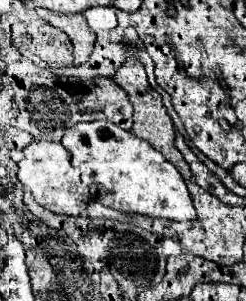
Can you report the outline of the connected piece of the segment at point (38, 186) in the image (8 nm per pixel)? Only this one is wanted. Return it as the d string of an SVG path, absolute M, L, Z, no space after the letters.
M31 142L23 148L23 158L17 162L19 182L33 194L33 198L47 210L63 216L79 216L91 200L89 188L81 182L79 170L71 166L71 154L61 142Z

